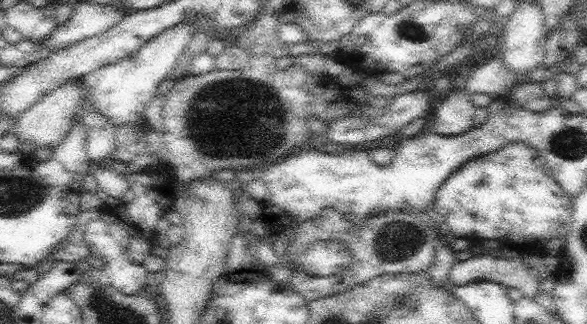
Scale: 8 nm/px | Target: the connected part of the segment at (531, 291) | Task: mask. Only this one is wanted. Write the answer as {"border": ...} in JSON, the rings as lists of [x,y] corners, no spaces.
{"border":[[[479,255],[458,261],[450,271],[449,281],[454,285],[471,282],[492,281],[516,287],[524,297],[535,299],[540,291],[540,282],[535,272],[528,270],[528,263],[521,258],[503,258],[493,255]]]}

